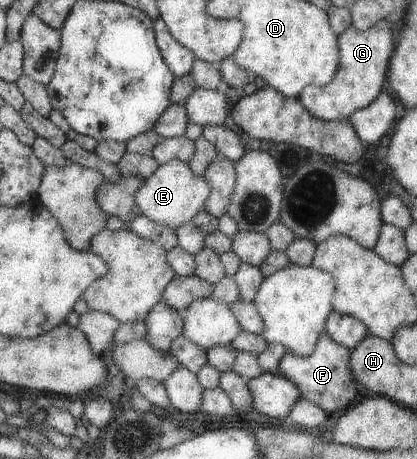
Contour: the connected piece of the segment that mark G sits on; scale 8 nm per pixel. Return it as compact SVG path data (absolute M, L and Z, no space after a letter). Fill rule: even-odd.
M382 21L371 25L369 30L358 31L352 26L345 29L345 33L339 36L341 49L341 63L335 79L327 85L307 86L298 99L318 119L326 121L345 121L351 119L354 113L363 110L375 103L375 99L382 94L381 89L385 85L385 75L389 75L391 60L397 48L393 41L391 25Z

